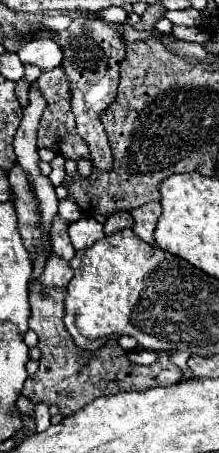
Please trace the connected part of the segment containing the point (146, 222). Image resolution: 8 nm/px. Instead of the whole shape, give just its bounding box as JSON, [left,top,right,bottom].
[129,201,161,245]

